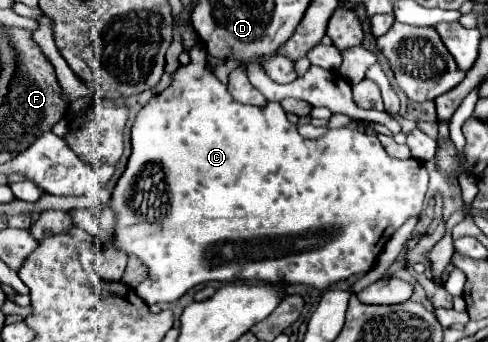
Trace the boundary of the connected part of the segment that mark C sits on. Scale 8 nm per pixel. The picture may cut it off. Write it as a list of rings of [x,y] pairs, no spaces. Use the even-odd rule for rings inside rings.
[[[198,43],[190,51],[190,65],[180,67],[174,81],[158,97],[146,103],[132,127],[132,155],[128,167],[118,179],[112,193],[112,209],[118,215],[118,227],[112,235],[112,247],[124,251],[126,255],[136,255],[148,267],[148,279],[142,281],[140,297],[148,303],[170,303],[180,299],[188,289],[208,283],[208,281],[260,281],[260,283],[304,283],[320,291],[328,289],[332,283],[348,279],[350,275],[368,273],[376,257],[380,255],[384,243],[392,233],[402,227],[410,217],[420,217],[424,205],[424,193],[428,189],[428,171],[418,159],[394,159],[390,157],[376,133],[358,131],[354,127],[340,127],[328,131],[320,139],[304,139],[298,135],[296,125],[286,119],[280,103],[268,103],[264,107],[244,105],[232,99],[226,85],[222,85],[214,73],[206,67],[206,47]]]

